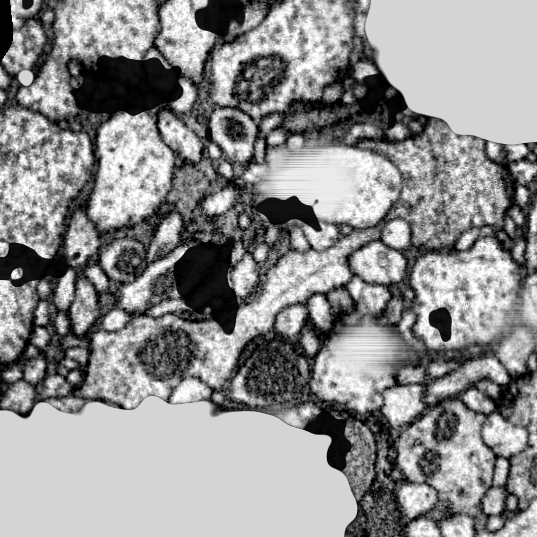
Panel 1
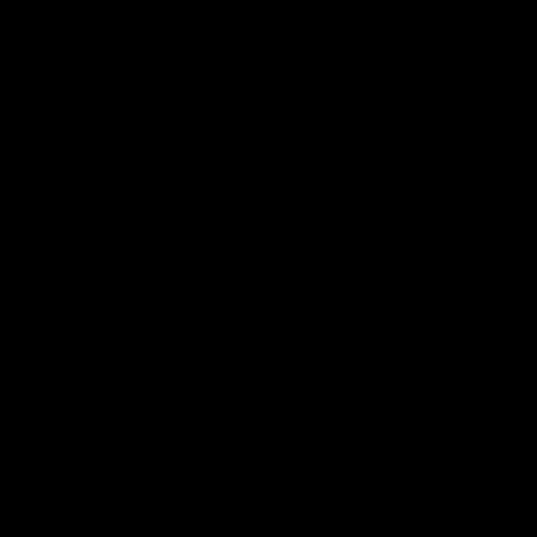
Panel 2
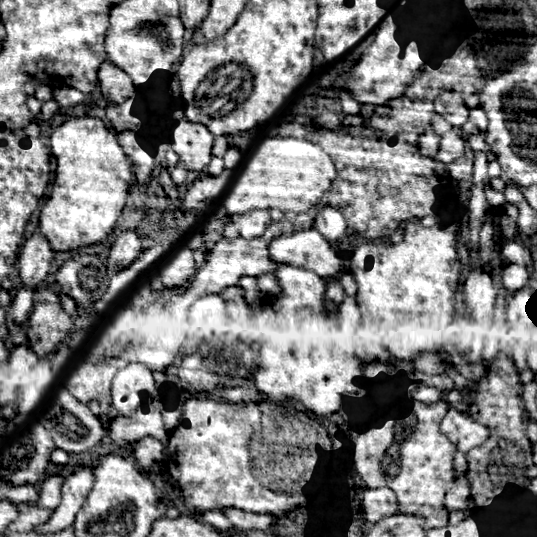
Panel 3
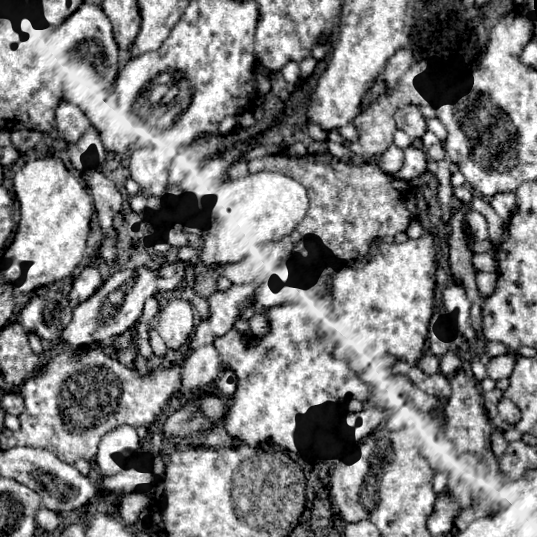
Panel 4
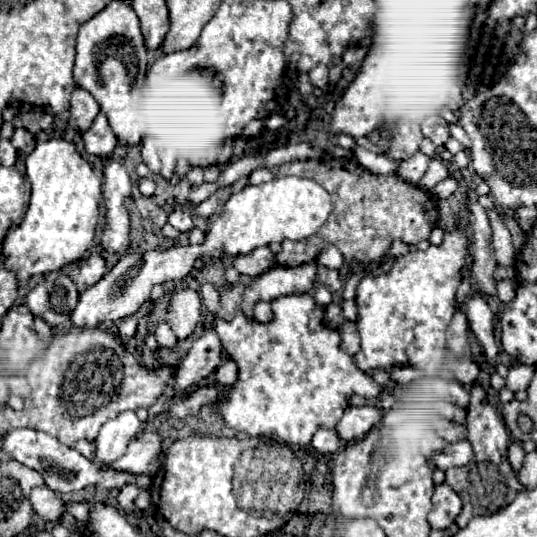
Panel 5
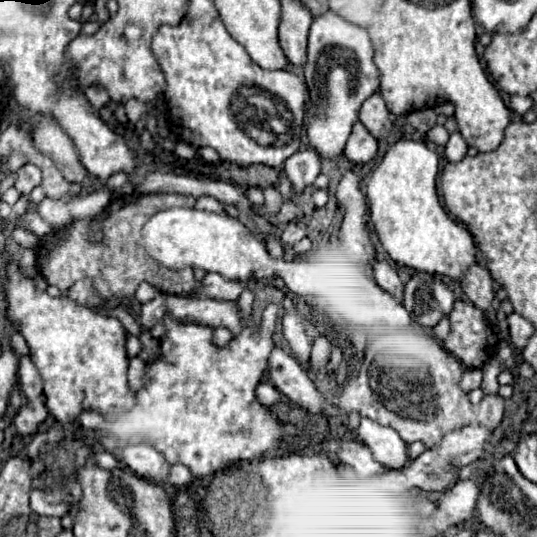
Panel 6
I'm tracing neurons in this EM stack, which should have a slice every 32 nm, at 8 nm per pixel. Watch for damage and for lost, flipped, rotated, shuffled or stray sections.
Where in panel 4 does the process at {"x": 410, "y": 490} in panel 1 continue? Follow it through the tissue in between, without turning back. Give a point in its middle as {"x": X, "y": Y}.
{"x": 359, "y": 536}

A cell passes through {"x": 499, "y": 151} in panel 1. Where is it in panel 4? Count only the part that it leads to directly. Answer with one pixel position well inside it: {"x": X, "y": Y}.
{"x": 391, "y": 164}

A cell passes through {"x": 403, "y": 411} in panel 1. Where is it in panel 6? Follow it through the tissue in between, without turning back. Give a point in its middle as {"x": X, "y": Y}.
{"x": 179, "y": 476}

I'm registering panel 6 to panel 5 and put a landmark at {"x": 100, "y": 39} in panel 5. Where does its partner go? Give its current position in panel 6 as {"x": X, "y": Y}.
{"x": 348, "y": 46}

